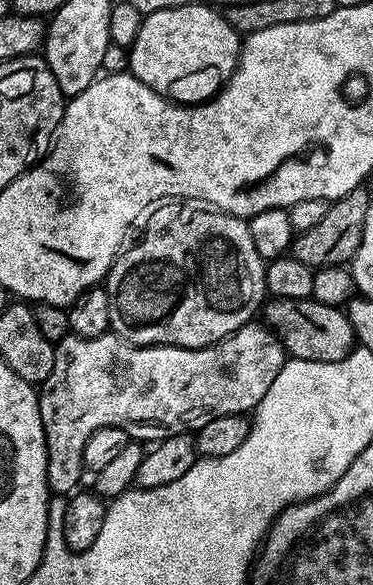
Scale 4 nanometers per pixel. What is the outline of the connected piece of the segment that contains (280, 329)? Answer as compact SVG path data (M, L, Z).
M276 298L265 303L265 314L265 325L277 334L290 358L335 362L344 360L344 356L348 356L356 349L352 324L348 320L345 309L313 300L297 302Z

